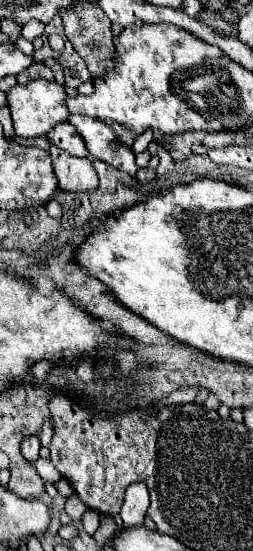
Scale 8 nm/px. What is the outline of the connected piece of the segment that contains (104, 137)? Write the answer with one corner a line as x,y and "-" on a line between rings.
72,114
68,122
74,124
76,130
82,134
82,138
94,158
98,158
118,170
124,170
132,178
136,176
138,168
134,162
132,148
124,146
108,124
104,124
98,118
78,116
78,114

